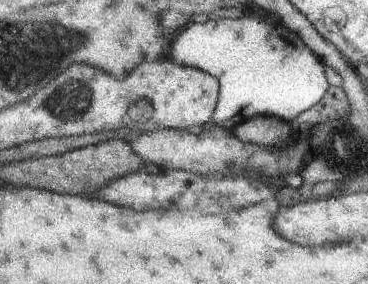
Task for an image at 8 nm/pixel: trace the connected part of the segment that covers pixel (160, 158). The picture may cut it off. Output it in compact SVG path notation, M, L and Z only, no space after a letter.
M330 86L323 100L291 122L291 140L287 148L269 148L243 142L230 130L215 124L202 130L159 129L151 133L130 138L132 147L146 161L157 164L164 170L189 171L202 177L221 173L236 176L239 170L262 170L263 178L283 178L287 174L301 174L305 164L311 160L311 130L327 120L337 120L337 116L350 116L348 94L342 87Z

